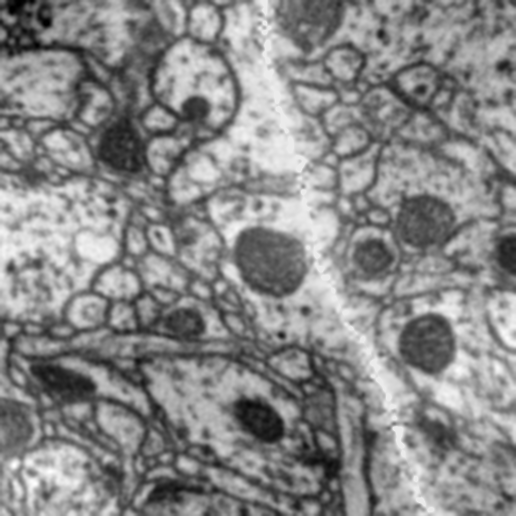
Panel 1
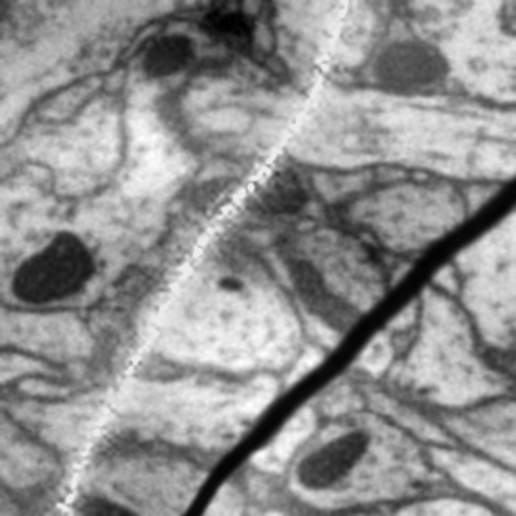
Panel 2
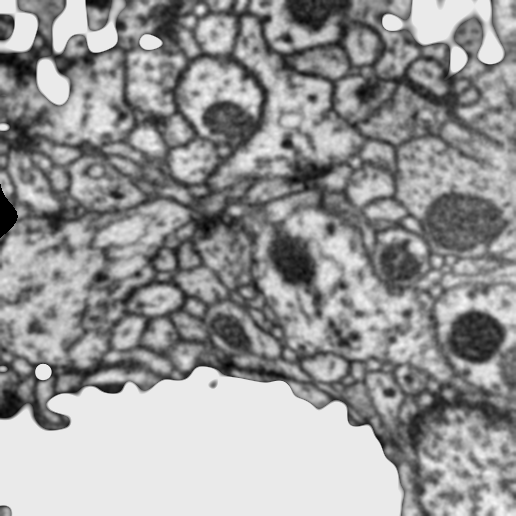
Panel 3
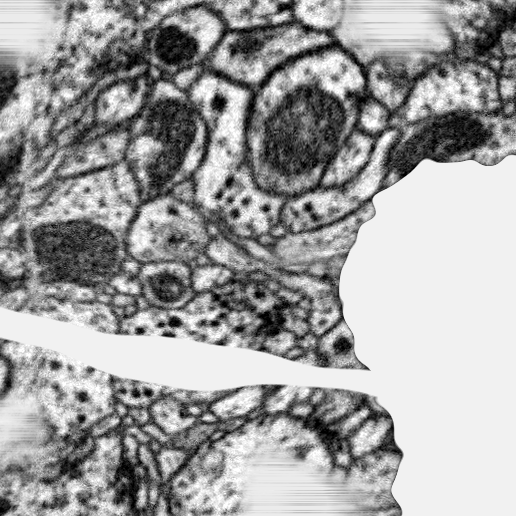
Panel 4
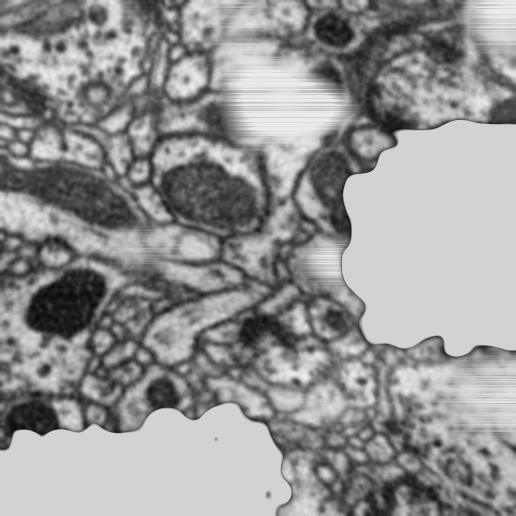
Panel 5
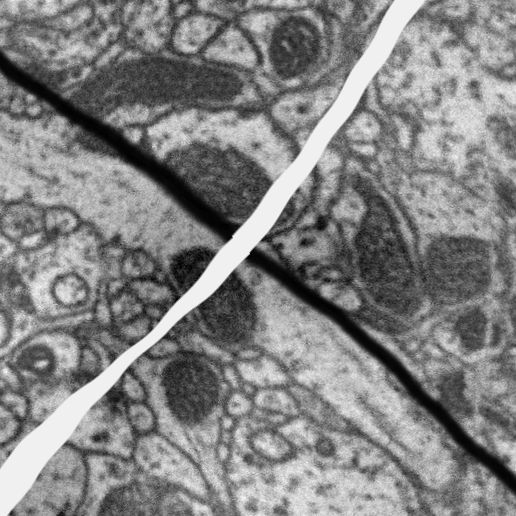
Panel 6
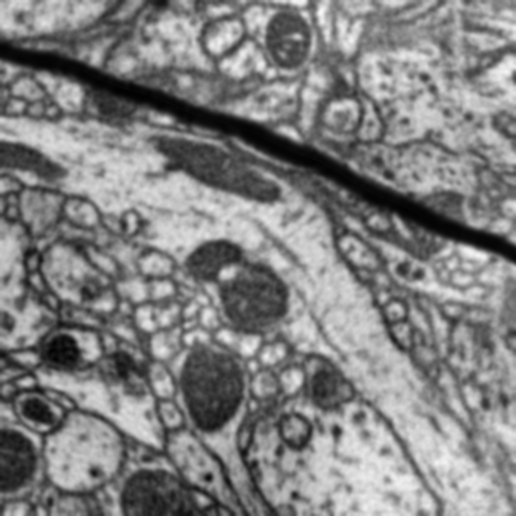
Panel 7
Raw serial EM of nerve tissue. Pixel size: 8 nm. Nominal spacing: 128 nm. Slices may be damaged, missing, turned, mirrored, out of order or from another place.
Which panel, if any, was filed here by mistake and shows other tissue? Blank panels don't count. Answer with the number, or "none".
2

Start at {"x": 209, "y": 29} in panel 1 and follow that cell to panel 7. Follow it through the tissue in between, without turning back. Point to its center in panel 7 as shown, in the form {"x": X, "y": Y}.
{"x": 225, "y": 35}

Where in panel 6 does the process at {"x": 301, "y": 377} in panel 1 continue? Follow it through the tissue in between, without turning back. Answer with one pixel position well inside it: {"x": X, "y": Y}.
{"x": 265, "y": 372}

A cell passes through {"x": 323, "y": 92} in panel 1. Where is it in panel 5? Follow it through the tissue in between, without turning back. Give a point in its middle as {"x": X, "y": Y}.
{"x": 330, "y": 191}

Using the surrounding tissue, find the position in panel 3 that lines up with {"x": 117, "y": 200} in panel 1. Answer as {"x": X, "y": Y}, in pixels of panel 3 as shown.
{"x": 141, "y": 219}

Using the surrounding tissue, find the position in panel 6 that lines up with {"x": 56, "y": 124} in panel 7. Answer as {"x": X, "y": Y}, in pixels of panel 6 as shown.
{"x": 37, "y": 132}

